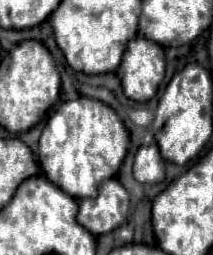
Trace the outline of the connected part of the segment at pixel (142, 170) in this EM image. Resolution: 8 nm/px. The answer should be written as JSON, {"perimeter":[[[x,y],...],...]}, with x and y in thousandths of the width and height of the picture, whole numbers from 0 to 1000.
{"perimeter":[[[723,557],[648,588],[629,627],[629,698],[667,722],[732,722],[770,706],[770,627]]]}

